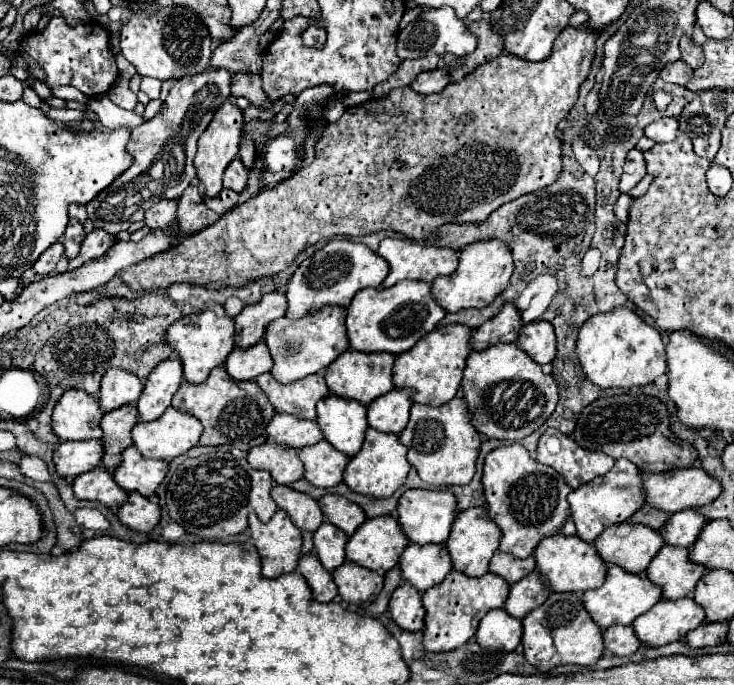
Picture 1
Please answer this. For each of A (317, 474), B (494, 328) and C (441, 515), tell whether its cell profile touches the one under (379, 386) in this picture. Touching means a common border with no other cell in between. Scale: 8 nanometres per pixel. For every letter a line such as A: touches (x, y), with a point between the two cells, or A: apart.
A: apart
B: apart
C: apart

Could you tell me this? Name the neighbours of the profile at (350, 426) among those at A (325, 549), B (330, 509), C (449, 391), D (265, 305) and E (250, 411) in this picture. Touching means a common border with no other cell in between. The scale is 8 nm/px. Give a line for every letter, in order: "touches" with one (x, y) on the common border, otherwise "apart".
A: apart
B: apart
C: apart
D: apart
E: apart

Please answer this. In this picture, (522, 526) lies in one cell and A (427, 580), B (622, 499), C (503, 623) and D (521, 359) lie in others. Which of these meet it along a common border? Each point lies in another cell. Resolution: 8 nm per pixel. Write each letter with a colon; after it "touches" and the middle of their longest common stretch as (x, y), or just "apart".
A: apart
B: touches (569, 503)
C: apart
D: touches (511, 441)

